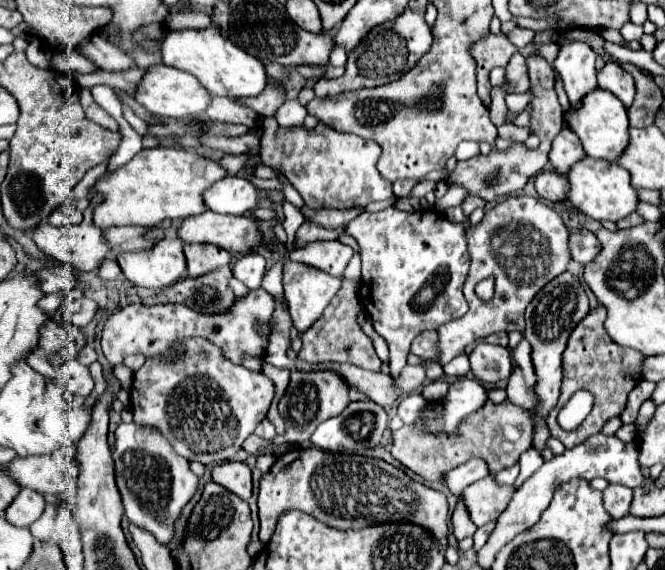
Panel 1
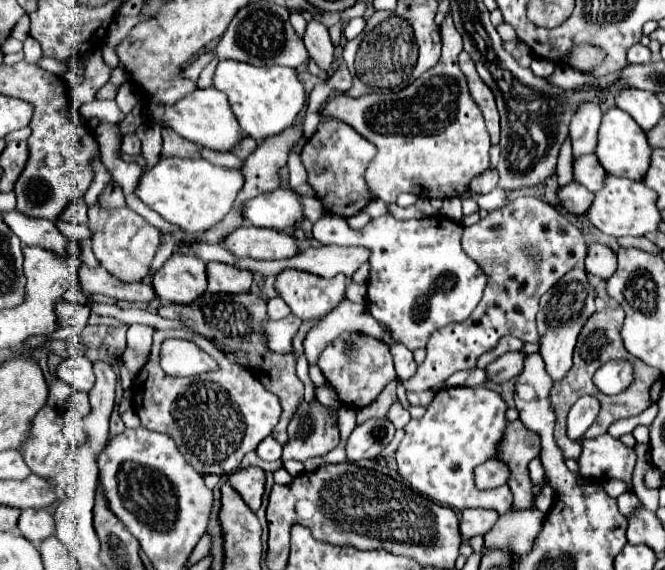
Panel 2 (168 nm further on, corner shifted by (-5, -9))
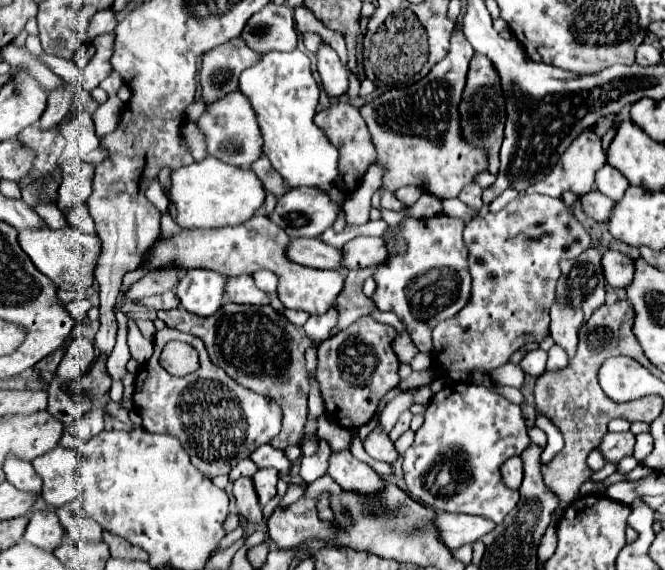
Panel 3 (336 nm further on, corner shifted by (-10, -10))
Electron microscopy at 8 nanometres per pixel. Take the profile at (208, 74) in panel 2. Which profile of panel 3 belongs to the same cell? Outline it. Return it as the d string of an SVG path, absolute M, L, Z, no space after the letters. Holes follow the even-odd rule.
M200 98L198 101L194 101L190 106L188 106L185 114L188 120L196 122L204 110L205 104L202 98Z

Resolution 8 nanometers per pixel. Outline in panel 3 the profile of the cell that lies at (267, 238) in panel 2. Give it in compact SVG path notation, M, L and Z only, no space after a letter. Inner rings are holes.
M296 238L290 242L288 256L302 264L322 270L340 270L342 268L342 248L334 248L314 238Z

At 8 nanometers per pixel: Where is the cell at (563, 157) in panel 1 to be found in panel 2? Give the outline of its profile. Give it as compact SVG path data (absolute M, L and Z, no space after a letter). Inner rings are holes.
M585 155L573 159L573 179L587 187L589 191L599 191L603 187L605 169L599 165L595 155Z

